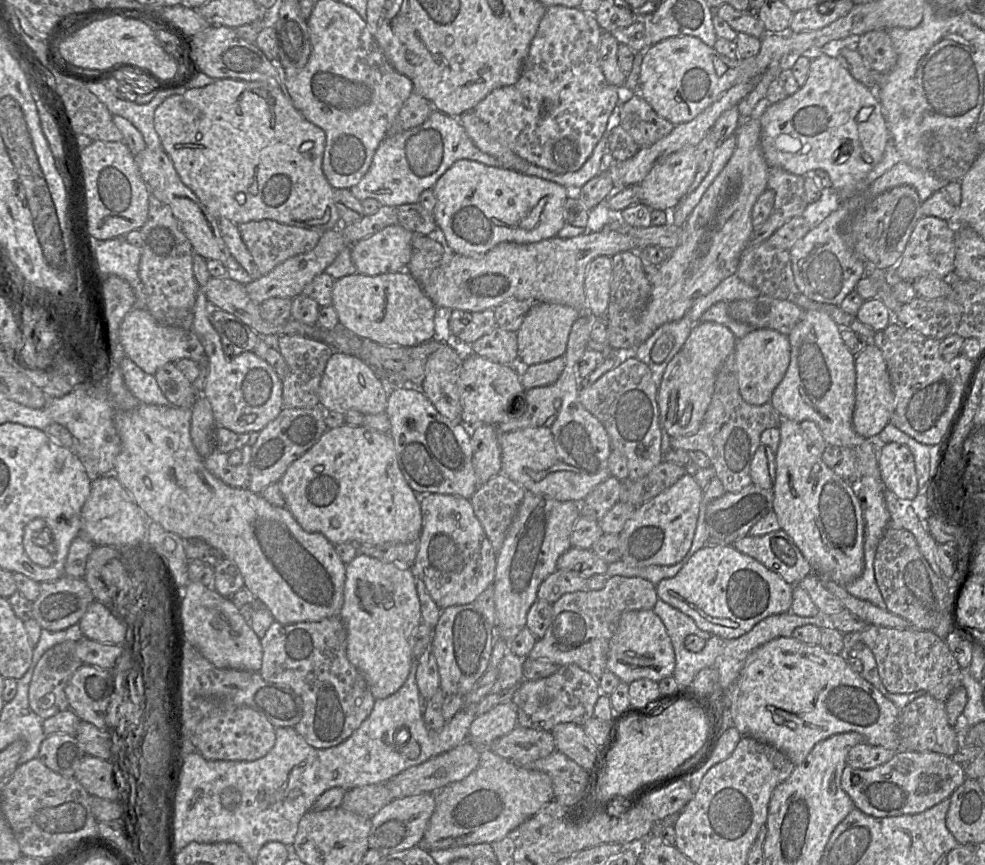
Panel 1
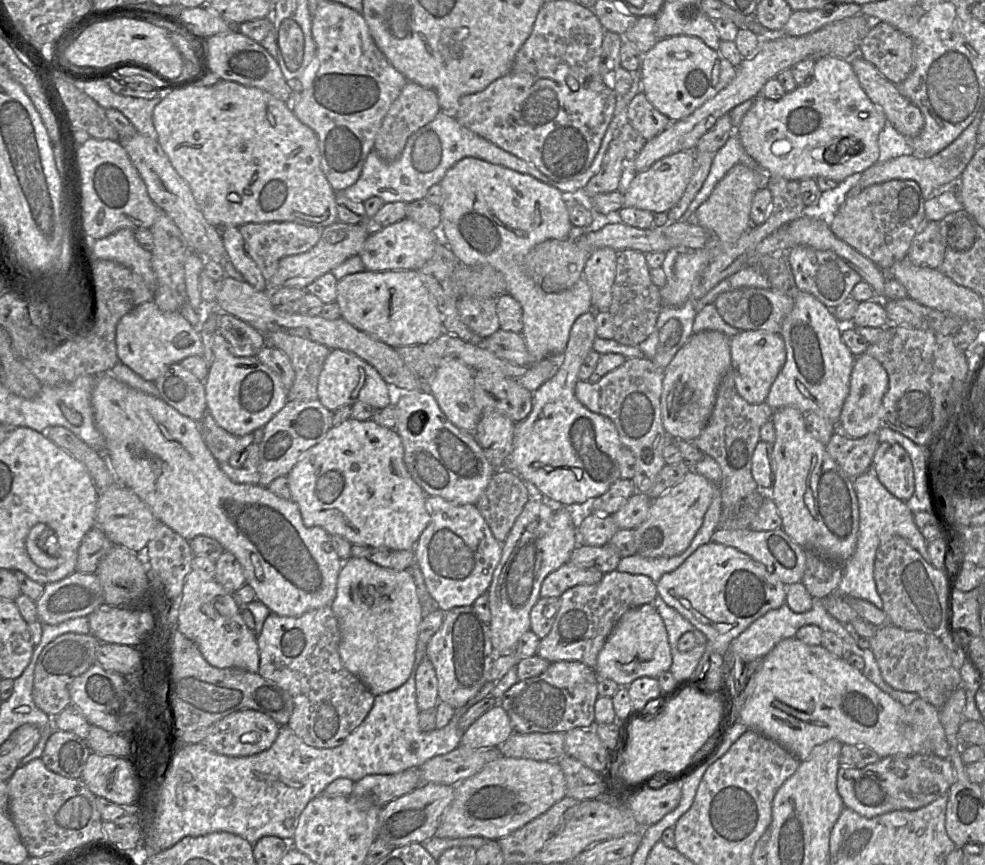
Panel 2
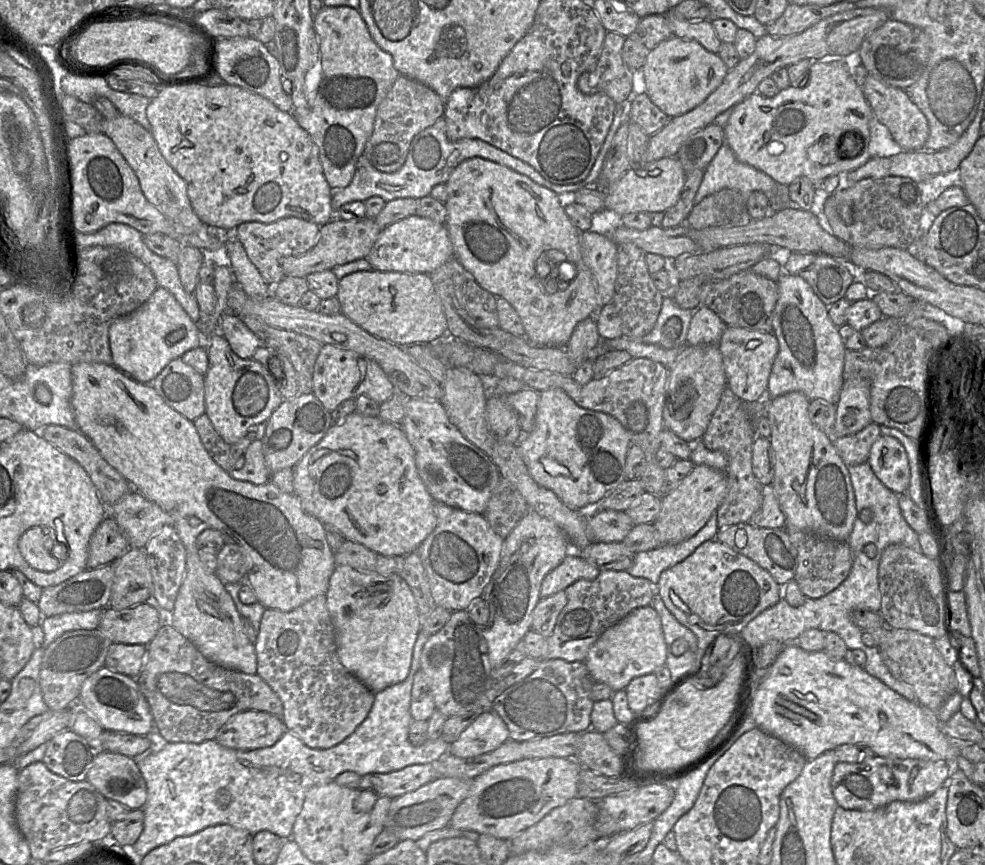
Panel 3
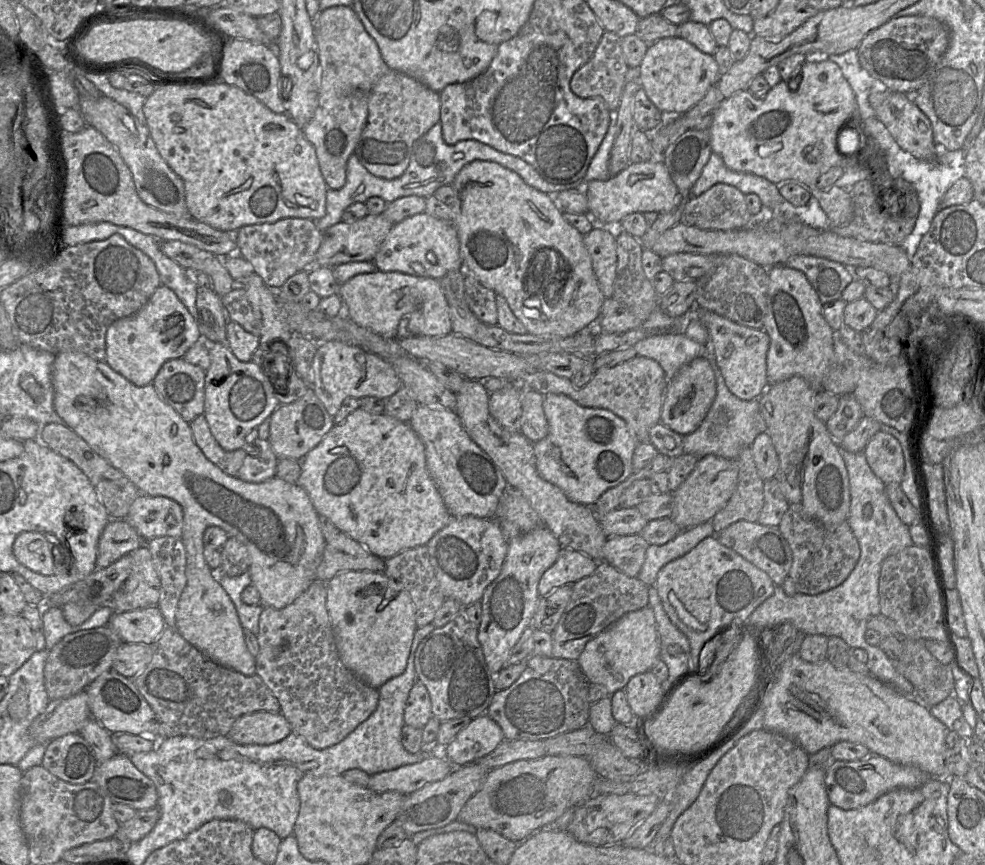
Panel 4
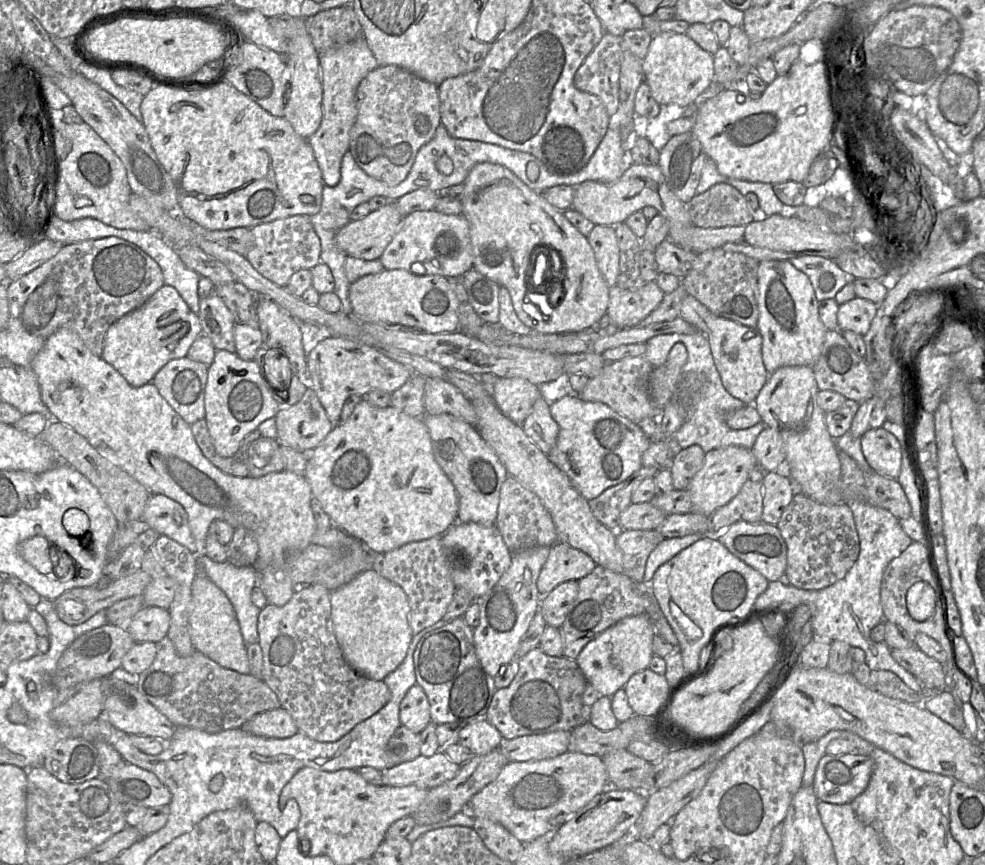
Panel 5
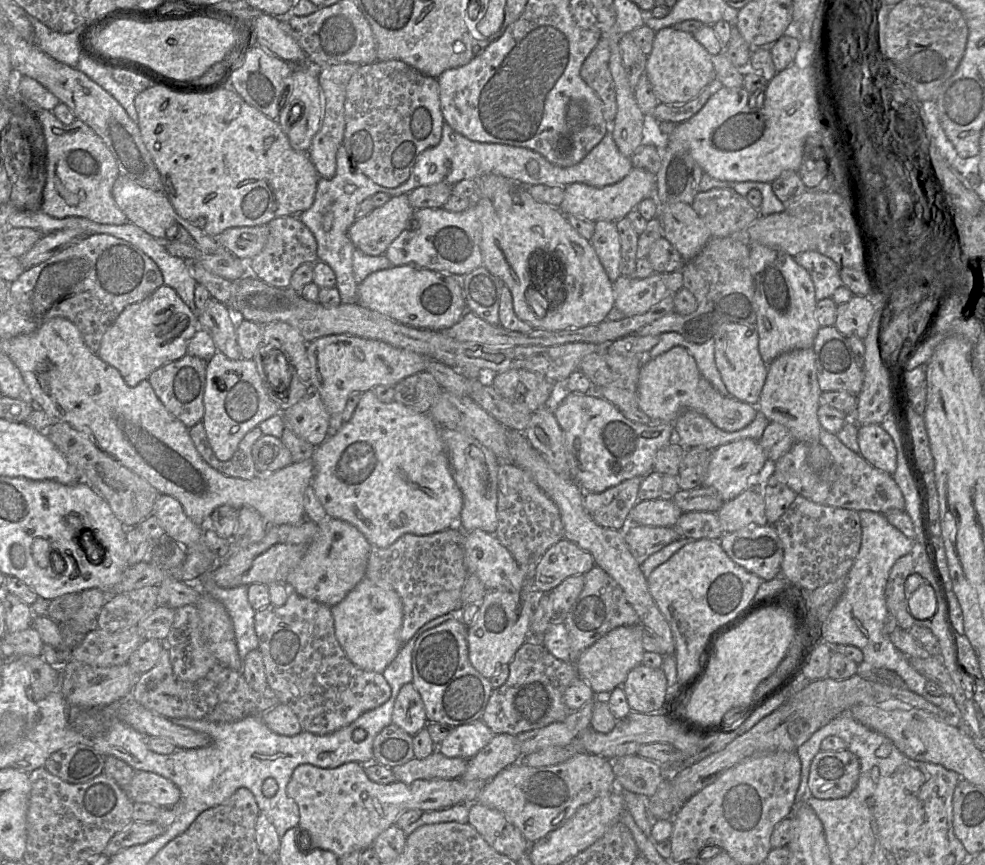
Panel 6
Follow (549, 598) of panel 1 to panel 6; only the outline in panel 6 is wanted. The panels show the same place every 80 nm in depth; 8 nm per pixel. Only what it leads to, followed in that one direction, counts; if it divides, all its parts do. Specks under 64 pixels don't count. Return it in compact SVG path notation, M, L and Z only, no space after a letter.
M561 539L541 557L535 568L535 587L540 593L550 593L565 579L574 575L585 575L595 566L593 556L576 543Z

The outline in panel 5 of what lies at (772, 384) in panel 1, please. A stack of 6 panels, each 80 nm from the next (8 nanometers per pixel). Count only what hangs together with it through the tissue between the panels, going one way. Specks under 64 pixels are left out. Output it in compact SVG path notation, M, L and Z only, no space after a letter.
M690 294L682 300L680 316L709 339L714 363L725 389L745 404L753 404L769 376L762 359L763 338L758 328L716 316Z

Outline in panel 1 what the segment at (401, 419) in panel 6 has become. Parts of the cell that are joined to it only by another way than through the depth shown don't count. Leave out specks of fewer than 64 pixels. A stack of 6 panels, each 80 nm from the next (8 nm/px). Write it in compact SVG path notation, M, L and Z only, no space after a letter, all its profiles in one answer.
M344 424L327 429L316 444L295 460L278 482L286 508L308 533L321 533L333 545L381 545L418 541L422 531L420 496L413 491L397 461L395 444L389 433L364 425Z

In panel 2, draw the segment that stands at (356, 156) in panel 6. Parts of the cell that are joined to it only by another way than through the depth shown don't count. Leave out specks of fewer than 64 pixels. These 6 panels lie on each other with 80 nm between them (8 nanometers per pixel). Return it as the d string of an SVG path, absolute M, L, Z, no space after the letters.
M407 81L382 121L375 137L373 150L386 162L396 160L401 155L408 138L430 123L440 111L441 108L435 90Z

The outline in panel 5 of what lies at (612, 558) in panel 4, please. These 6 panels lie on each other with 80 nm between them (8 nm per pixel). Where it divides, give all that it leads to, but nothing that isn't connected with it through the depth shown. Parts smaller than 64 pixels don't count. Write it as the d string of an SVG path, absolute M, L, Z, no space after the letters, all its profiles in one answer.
M656 529L617 531L616 543L623 554L625 574L635 583L643 582L648 556L663 539Z

